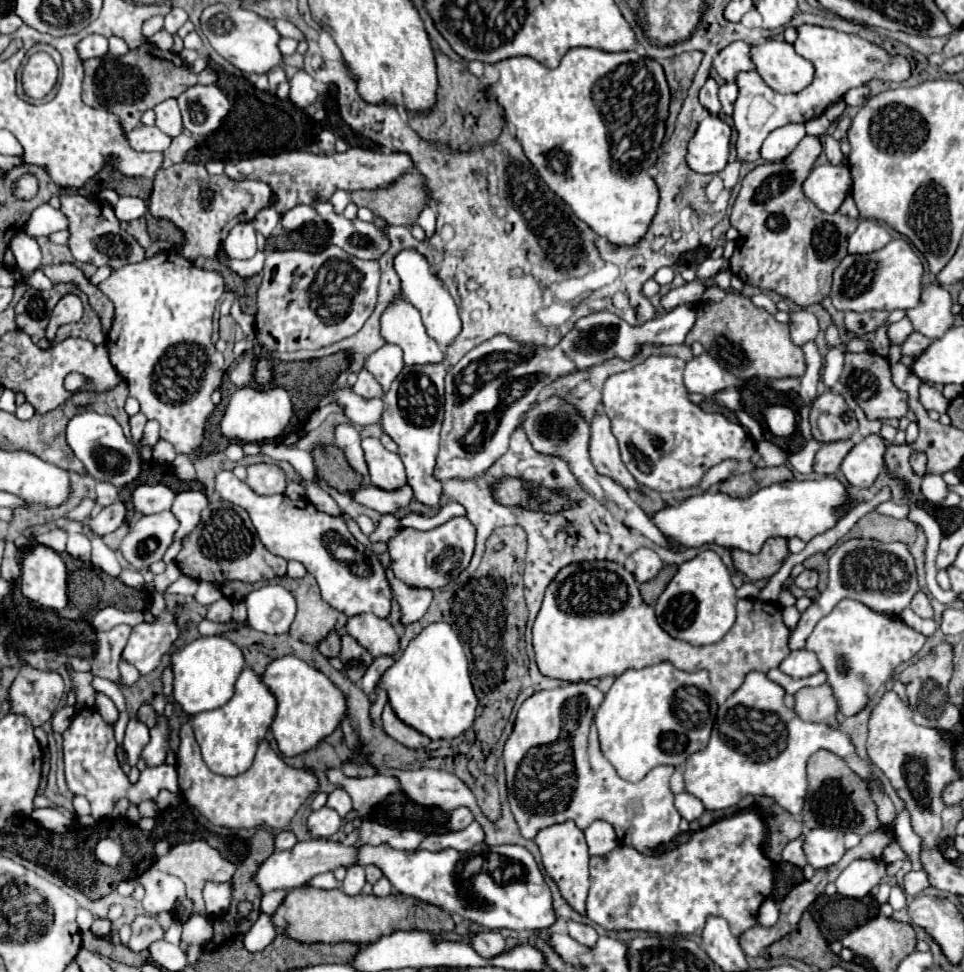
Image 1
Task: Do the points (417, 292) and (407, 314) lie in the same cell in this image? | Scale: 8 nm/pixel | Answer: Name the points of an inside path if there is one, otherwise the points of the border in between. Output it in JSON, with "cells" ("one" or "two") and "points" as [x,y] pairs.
{"cells":"two","points":[[402,297],[418,309],[427,334],[446,351]]}

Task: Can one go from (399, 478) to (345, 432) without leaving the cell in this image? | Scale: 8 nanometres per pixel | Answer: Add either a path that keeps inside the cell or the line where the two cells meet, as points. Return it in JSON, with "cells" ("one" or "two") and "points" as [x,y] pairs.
{"cells":"two","points":[[361,438],[361,446],[364,452],[364,459],[366,460],[367,465],[367,478]]}

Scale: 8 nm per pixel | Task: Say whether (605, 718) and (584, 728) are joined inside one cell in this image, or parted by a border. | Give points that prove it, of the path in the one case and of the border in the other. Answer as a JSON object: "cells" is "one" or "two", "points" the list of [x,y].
{"cells":"two","points":[[605,694],[602,704],[594,715],[593,722],[597,729],[600,749],[604,753],[604,757],[614,766],[616,773],[618,773]]}

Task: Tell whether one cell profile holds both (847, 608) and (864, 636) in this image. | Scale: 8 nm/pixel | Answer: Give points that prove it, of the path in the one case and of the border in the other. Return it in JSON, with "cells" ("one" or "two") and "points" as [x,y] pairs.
{"cells":"one","points":[[853,624]]}

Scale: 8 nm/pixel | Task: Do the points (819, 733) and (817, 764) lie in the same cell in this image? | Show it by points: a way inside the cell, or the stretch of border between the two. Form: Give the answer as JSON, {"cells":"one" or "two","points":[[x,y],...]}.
{"cells":"two","points":[[800,816],[807,799],[807,762],[820,749],[827,749],[839,755],[858,777],[869,783]]}

